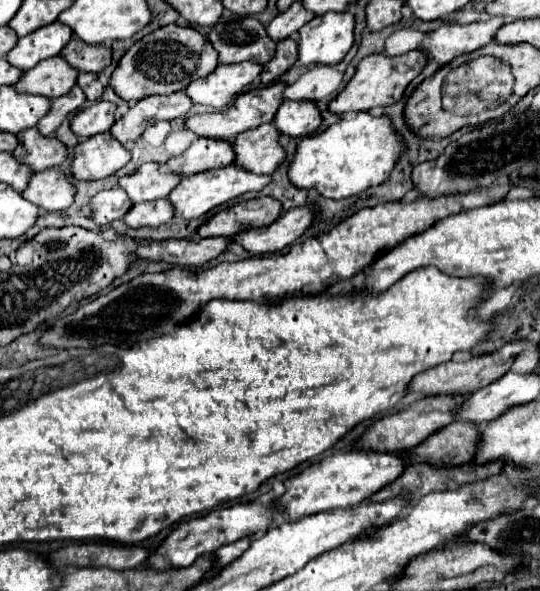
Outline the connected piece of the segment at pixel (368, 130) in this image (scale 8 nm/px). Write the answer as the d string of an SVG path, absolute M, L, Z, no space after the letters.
M349 112L321 134L299 140L293 160L289 162L287 176L289 182L297 188L317 190L325 198L341 200L359 194L371 186L383 184L403 150L405 144L395 134L389 118L373 118L367 112Z

